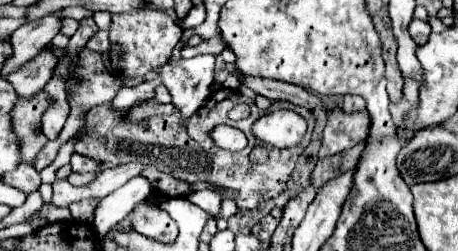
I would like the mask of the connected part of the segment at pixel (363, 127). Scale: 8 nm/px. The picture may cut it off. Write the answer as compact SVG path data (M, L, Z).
M367 110L352 113L352 115L344 111L332 111L328 115L328 127L324 129L324 143L318 151L318 157L338 155L362 143L368 137L370 125Z

